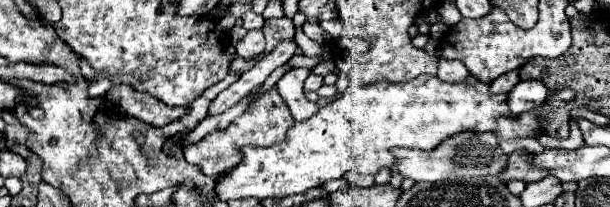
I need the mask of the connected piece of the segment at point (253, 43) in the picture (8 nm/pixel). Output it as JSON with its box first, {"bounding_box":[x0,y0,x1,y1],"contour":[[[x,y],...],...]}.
{"bounding_box":[236,29,266,59],"contour":[[[252,29],[252,31],[248,31],[248,35],[242,41],[238,41],[236,53],[250,59],[250,57],[256,57],[258,53],[262,53],[264,45],[266,45],[264,31],[262,29]]]}

